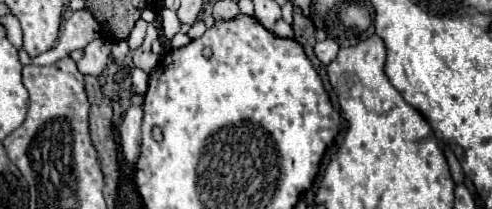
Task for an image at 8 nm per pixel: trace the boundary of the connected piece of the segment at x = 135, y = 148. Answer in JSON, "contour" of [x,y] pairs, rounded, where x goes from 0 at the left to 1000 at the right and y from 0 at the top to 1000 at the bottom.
{"contour":[[[266,502],[242,608],[242,694],[258,780],[274,780],[283,751],[287,589],[291,589],[291,522],[278,502]]]}

